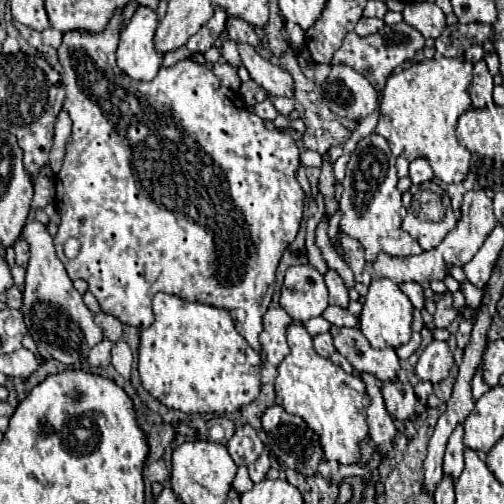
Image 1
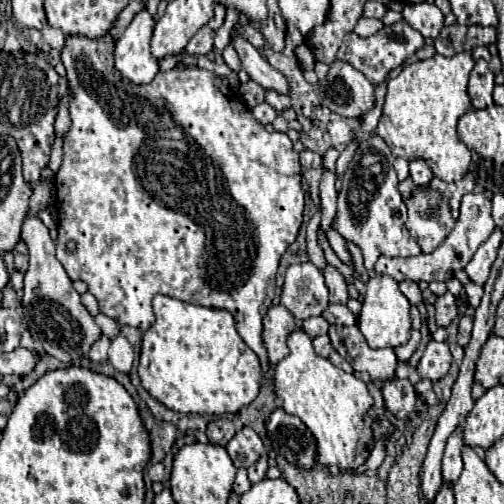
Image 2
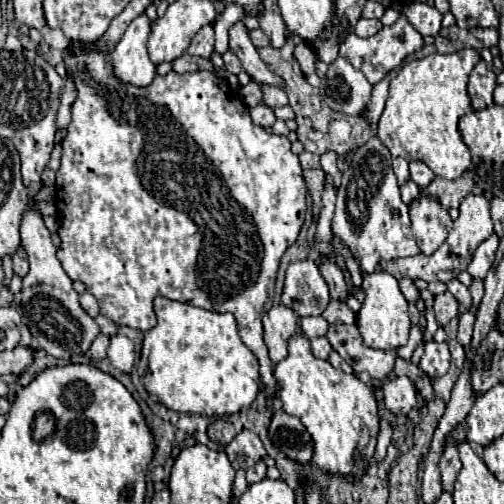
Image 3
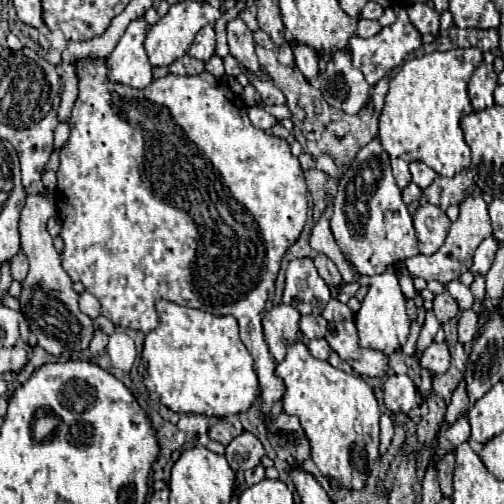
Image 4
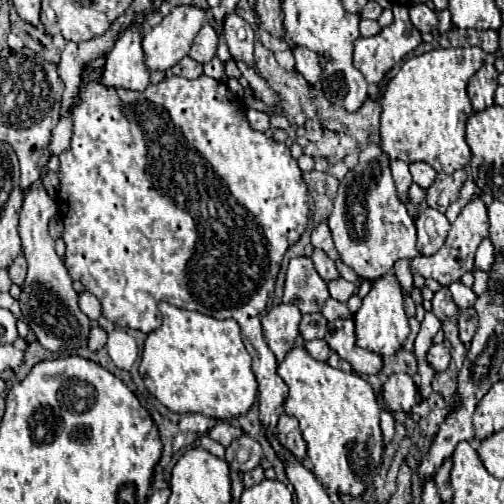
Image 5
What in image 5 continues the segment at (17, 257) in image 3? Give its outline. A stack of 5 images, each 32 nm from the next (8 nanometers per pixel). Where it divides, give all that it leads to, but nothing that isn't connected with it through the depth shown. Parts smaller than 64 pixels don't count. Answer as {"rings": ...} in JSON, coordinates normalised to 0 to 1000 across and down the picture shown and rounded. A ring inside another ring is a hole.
{"rings":[[[40,504],[28,524],[16,532],[16,544],[20,544],[20,556],[24,563],[32,567],[44,567],[48,563],[48,552],[52,552],[52,512]]]}

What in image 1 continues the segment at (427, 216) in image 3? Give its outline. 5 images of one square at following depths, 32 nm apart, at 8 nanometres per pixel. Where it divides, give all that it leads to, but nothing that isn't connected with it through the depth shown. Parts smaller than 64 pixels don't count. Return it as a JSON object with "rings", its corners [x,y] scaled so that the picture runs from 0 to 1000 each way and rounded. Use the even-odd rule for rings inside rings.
{"rings":[[[806,381],[798,401],[802,409],[810,413],[810,425],[798,440],[798,452],[806,452],[806,460],[829,476],[829,484],[849,500],[857,492],[865,492],[881,472],[885,464],[905,448],[905,433],[901,433],[901,423],[893,409],[885,409],[885,425],[873,440],[853,440],[853,437],[833,437],[825,425],[821,425],[821,385]]]}

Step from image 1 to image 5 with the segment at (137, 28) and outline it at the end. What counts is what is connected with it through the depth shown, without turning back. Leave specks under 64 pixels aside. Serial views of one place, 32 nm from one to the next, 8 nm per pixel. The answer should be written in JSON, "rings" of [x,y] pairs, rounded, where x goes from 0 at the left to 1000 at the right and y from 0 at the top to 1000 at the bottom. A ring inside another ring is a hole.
{"rings":[[[254,56],[242,75],[226,87],[210,115],[202,167],[210,175],[254,175],[286,179],[298,167],[298,143],[286,131],[282,67],[270,56]]]}

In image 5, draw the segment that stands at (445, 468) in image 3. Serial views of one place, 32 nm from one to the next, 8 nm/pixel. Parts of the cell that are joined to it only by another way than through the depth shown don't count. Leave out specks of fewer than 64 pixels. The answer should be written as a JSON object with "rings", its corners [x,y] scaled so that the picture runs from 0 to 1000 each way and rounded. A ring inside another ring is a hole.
{"rings":[[[885,913],[877,921],[877,929],[869,933],[861,956],[869,968],[869,984],[877,996],[893,996],[897,992],[897,972],[893,972],[893,929],[897,929],[897,913]]]}

